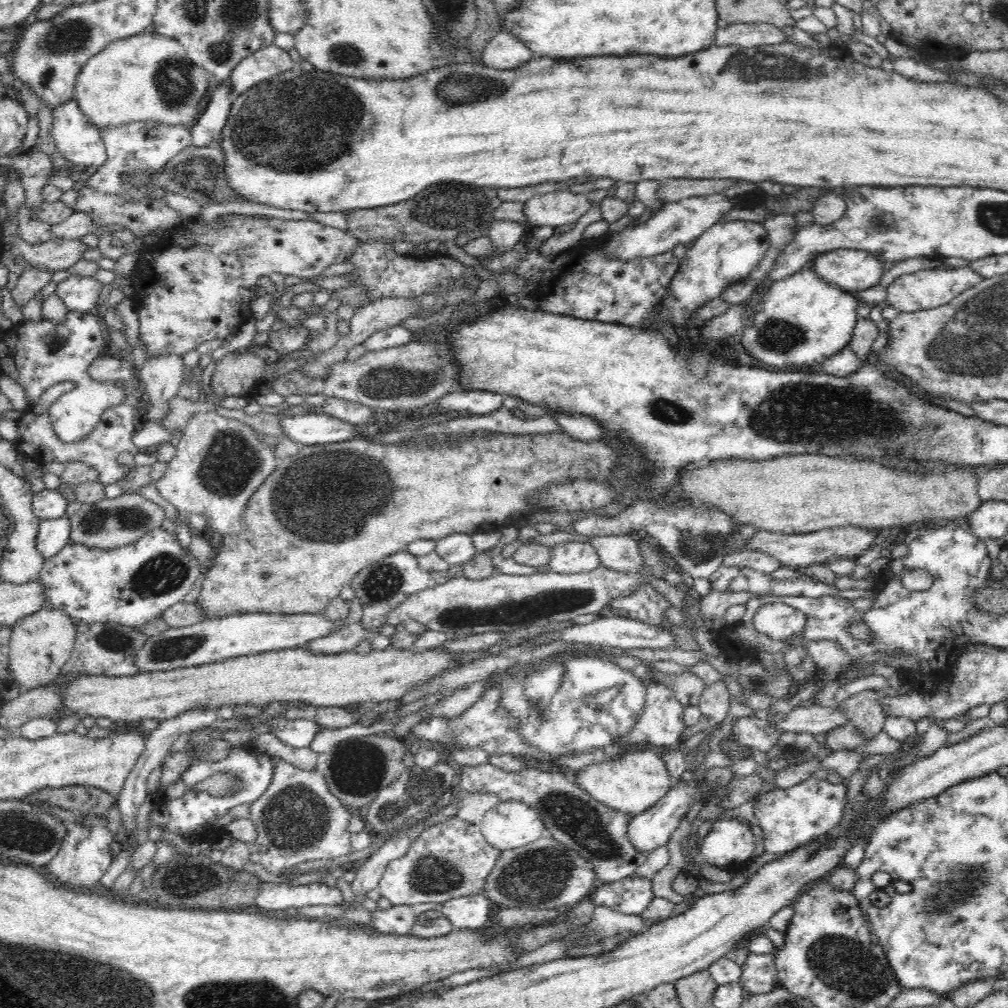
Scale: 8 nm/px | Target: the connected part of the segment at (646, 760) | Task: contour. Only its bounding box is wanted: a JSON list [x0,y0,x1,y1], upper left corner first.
[574,745,674,815]

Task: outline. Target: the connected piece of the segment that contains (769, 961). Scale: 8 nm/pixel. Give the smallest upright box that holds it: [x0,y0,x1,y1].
[740,952,778,994]

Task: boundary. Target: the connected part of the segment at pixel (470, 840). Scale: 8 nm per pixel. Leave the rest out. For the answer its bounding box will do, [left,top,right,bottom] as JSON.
[378,816,502,905]

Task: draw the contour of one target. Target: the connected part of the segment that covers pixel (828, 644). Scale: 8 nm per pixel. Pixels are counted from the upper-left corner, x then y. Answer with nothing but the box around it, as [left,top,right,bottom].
[805,640,852,681]

